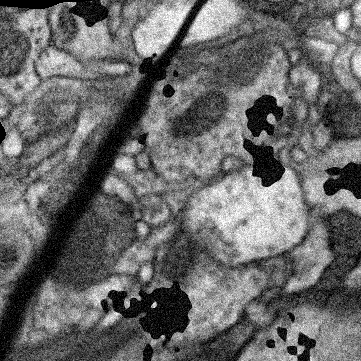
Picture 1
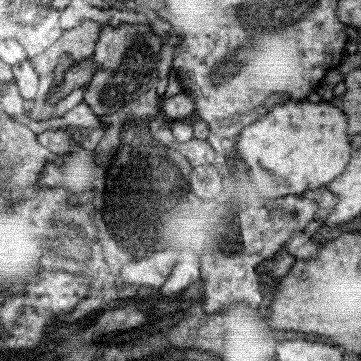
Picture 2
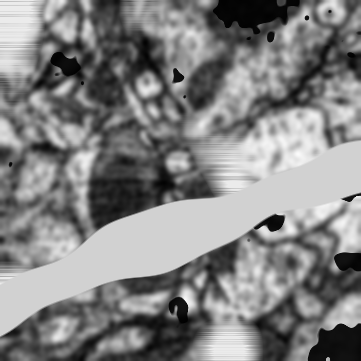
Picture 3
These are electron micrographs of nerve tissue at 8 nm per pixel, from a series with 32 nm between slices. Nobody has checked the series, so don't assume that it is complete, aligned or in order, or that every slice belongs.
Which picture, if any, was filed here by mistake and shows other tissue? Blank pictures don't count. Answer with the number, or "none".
none

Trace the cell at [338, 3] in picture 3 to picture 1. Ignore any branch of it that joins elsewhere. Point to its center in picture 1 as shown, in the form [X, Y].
[303, 76]

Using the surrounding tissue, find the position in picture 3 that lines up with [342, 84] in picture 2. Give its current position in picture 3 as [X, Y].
[319, 85]

